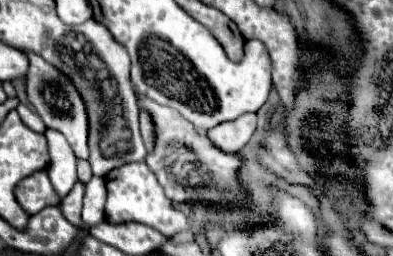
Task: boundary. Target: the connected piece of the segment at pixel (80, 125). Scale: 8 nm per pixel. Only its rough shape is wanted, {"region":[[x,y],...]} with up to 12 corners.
{"region":[[39,54],[27,96],[77,158],[89,158],[87,106],[75,84]]}

